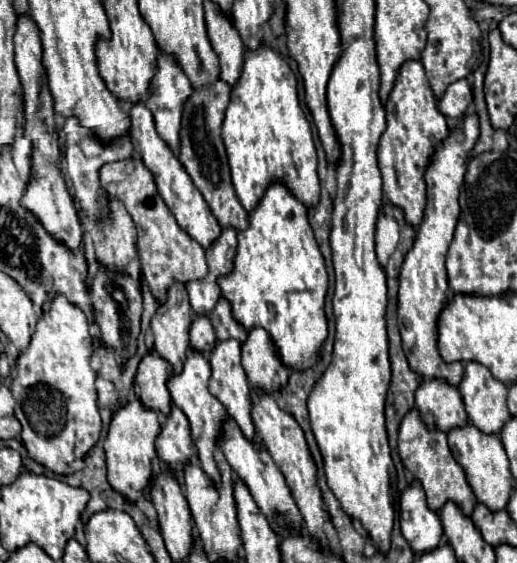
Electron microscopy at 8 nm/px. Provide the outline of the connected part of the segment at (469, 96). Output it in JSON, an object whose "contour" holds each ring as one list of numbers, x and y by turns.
{"contour":[[461,79,447,87,445,95,439,101,439,111,445,117,459,117,469,109,471,101,473,101,473,89,467,83,467,79]]}

